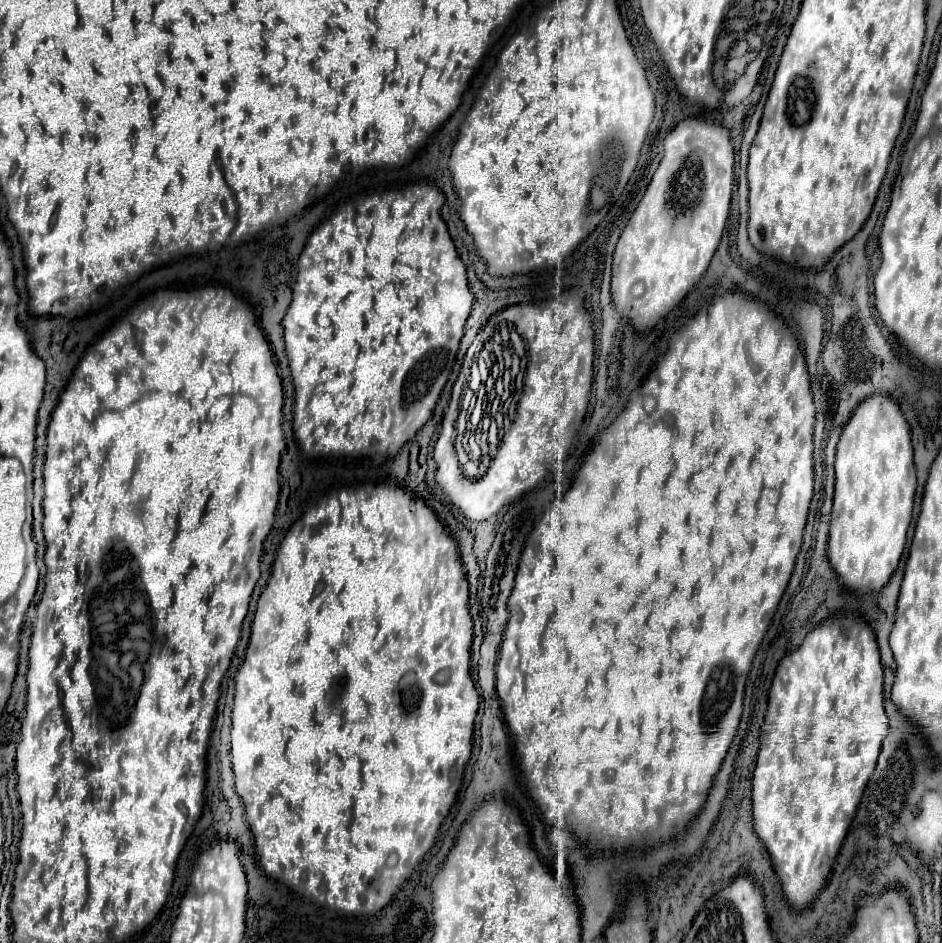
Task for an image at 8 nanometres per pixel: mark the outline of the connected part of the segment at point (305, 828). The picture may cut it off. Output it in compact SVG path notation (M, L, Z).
M391 480L391 482L383 482L383 484L367 484L367 486L357 486L357 488L345 488L345 490L331 490L327 494L323 494L321 498L317 498L313 502L313 508L307 508L303 512L303 516L295 522L295 532L287 532L285 538L281 540L281 546L277 550L275 562L273 562L273 572L271 578L261 594L261 600L257 604L257 612L255 612L255 620L251 626L251 640L249 640L249 648L245 654L245 662L237 672L235 678L235 704L233 704L233 726L231 726L231 760L233 760L233 772L237 778L237 794L243 798L245 806L247 806L247 820L251 826L251 834L255 838L255 848L259 854L259 862L261 868L275 878L277 882L285 884L287 888L311 898L317 904L323 904L325 908L335 908L335 910L343 910L347 914L353 916L371 916L377 914L379 910L383 910L391 898L393 898L393 890L397 888L397 884L401 886L409 874L413 872L415 864L419 864L419 860L429 852L429 848L433 846L439 826L443 822L443 818L449 814L449 808L455 802L457 790L461 786L463 780L463 770L465 764L471 756L471 738L473 738L473 722L479 710L479 696L475 694L473 688L473 680L469 676L469 658L471 658L471 642L473 642L473 620L469 614L469 582L467 576L463 572L461 560L459 560L459 544L455 542L455 538L445 530L445 526L439 522L437 514L433 510L429 510L425 506L423 500L413 498L411 492L407 492L399 482Z

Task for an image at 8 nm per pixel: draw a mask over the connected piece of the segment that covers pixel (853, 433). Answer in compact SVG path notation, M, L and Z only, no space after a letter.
M889 396L865 398L845 424L835 454L829 562L849 590L879 592L889 582L905 548L915 484L911 434L903 412Z

